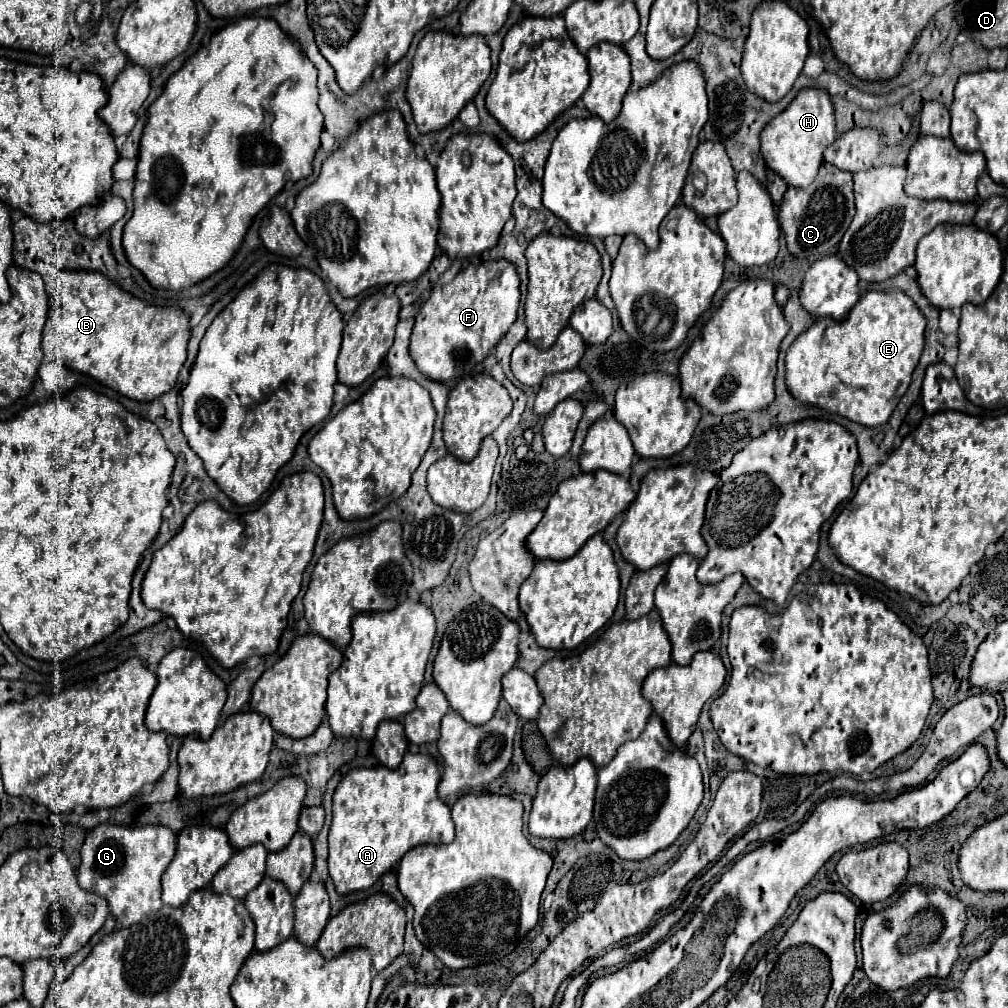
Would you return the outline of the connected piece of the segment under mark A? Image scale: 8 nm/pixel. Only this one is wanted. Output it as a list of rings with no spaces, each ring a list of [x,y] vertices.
[[[410,751],[396,769],[352,769],[342,777],[334,791],[328,835],[328,869],[340,895],[368,889],[416,845],[450,843],[454,839],[450,807],[438,795],[440,777],[440,765],[432,755]]]

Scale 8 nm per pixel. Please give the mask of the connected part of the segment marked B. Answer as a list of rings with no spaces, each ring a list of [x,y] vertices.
[[[58,271],[52,281],[46,281],[46,289],[50,295],[50,311],[42,335],[44,361],[64,359],[68,369],[86,373],[134,401],[152,401],[174,387],[178,371],[186,361],[186,345],[190,339],[188,313],[180,307],[150,305],[98,271]]]

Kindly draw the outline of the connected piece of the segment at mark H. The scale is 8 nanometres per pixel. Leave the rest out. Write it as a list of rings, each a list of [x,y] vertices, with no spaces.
[[[802,89],[794,101],[778,113],[762,129],[762,155],[768,169],[774,169],[788,185],[808,187],[818,167],[822,165],[824,149],[834,143],[836,125],[834,125],[834,105],[826,89]]]

